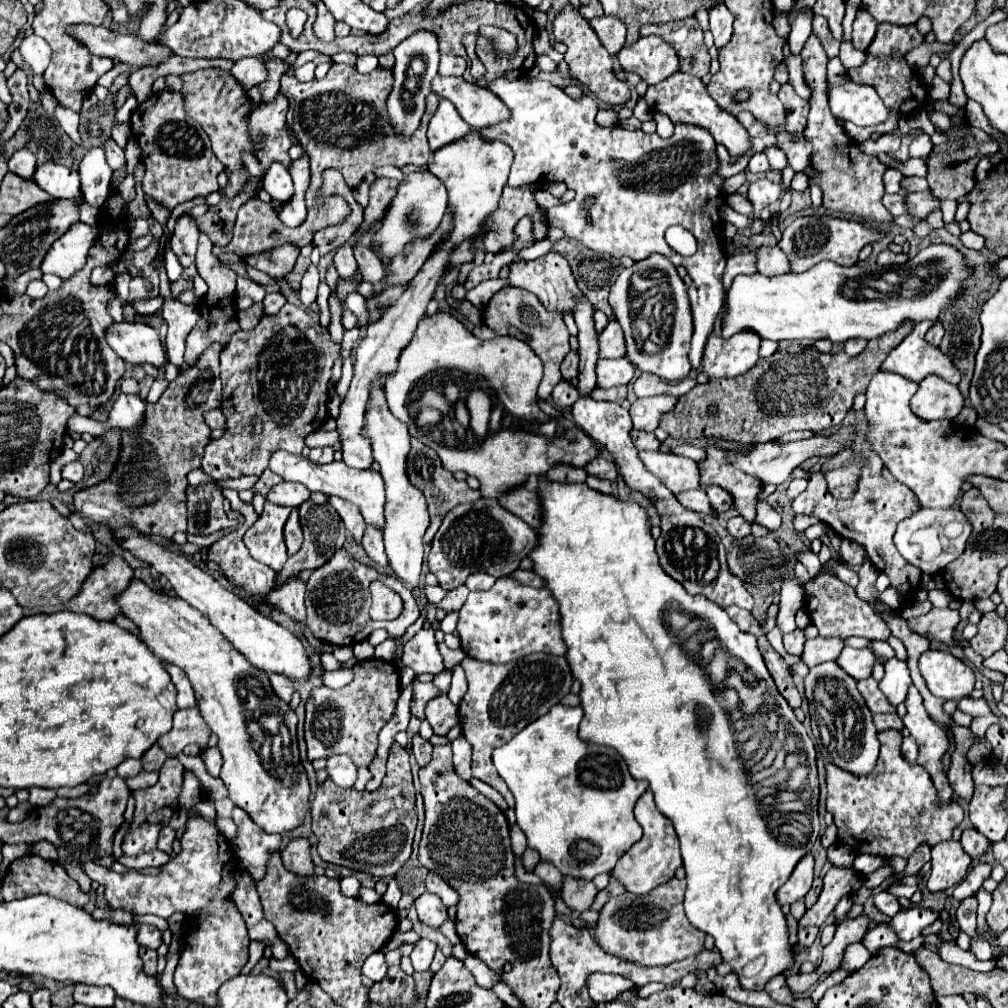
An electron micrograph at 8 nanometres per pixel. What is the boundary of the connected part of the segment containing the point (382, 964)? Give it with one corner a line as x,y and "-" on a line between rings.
374,952
366,958
364,966
362,966
362,974
366,978
370,978
372,982
380,982
386,976
386,960
382,952

